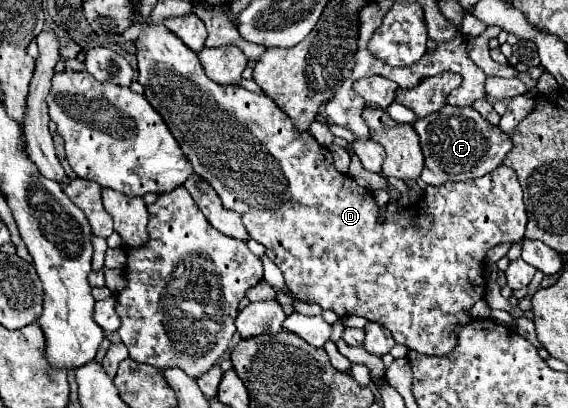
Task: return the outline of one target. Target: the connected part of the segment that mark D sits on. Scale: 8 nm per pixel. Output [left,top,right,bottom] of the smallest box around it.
[134,21,526,355]

